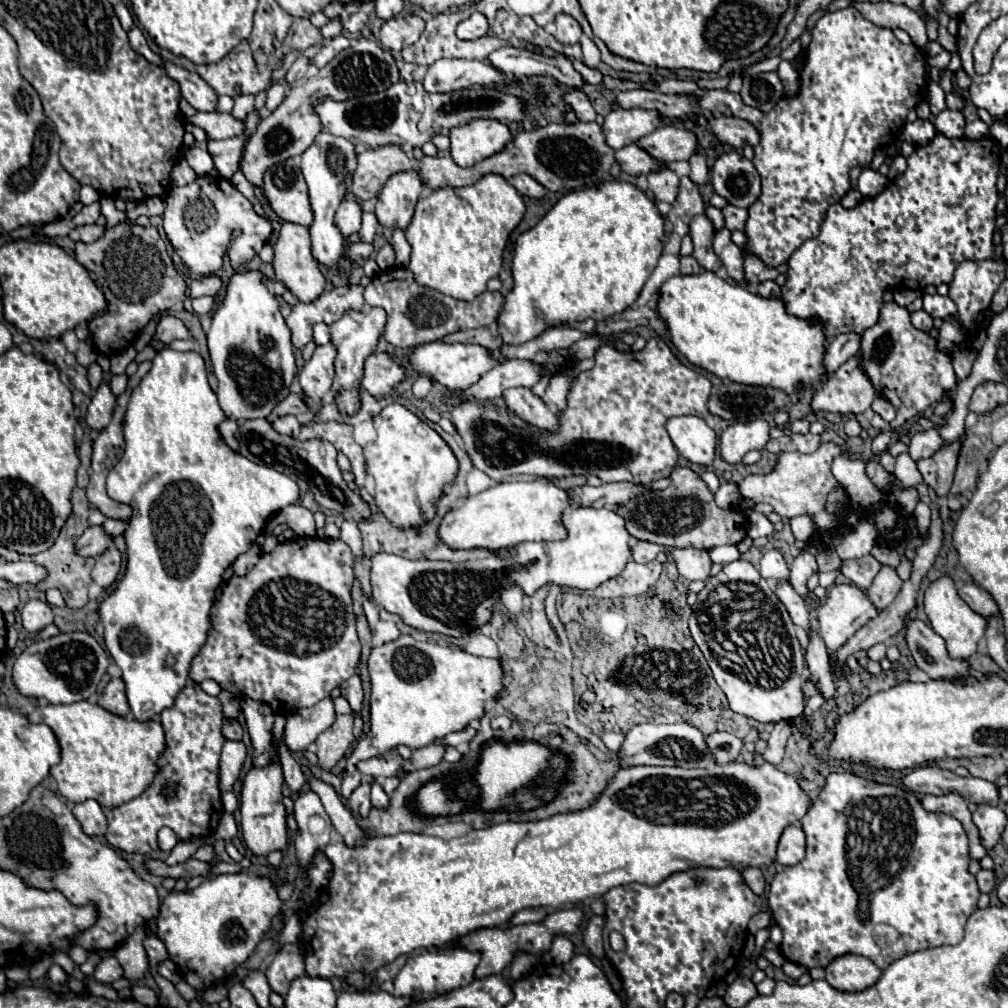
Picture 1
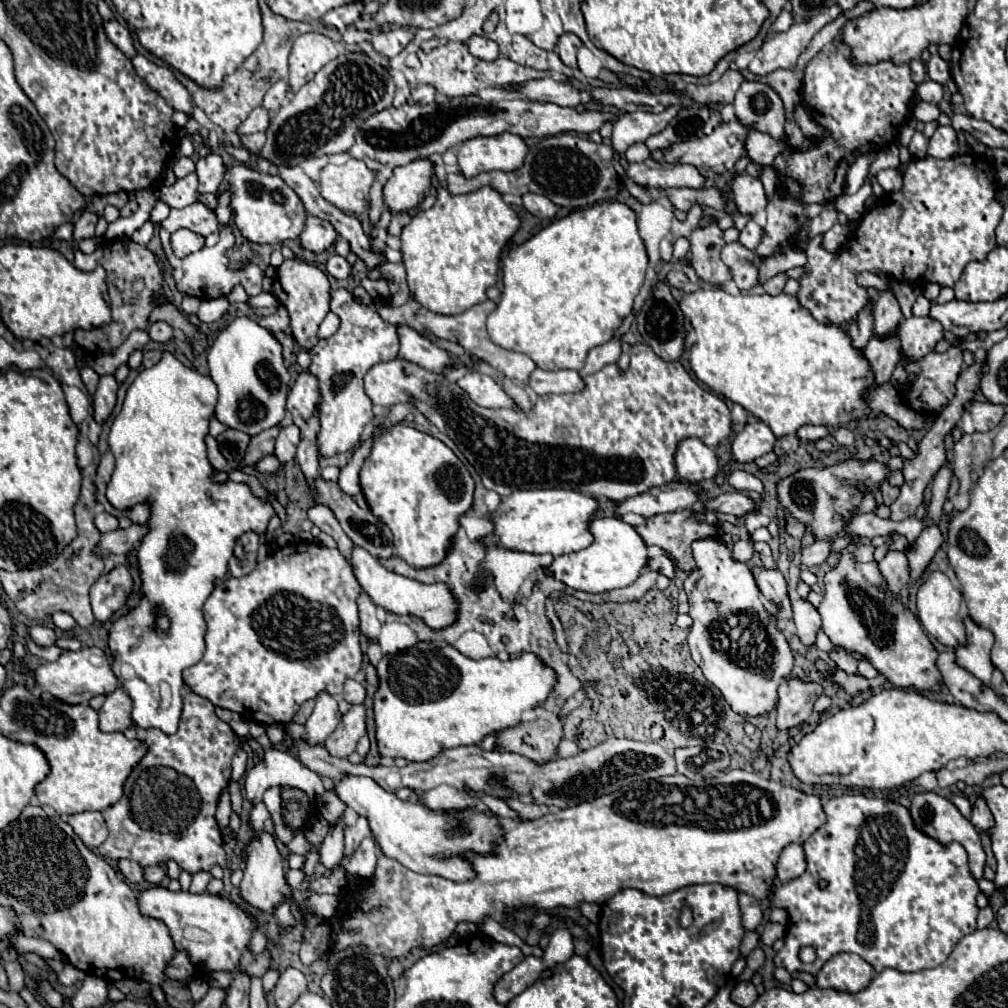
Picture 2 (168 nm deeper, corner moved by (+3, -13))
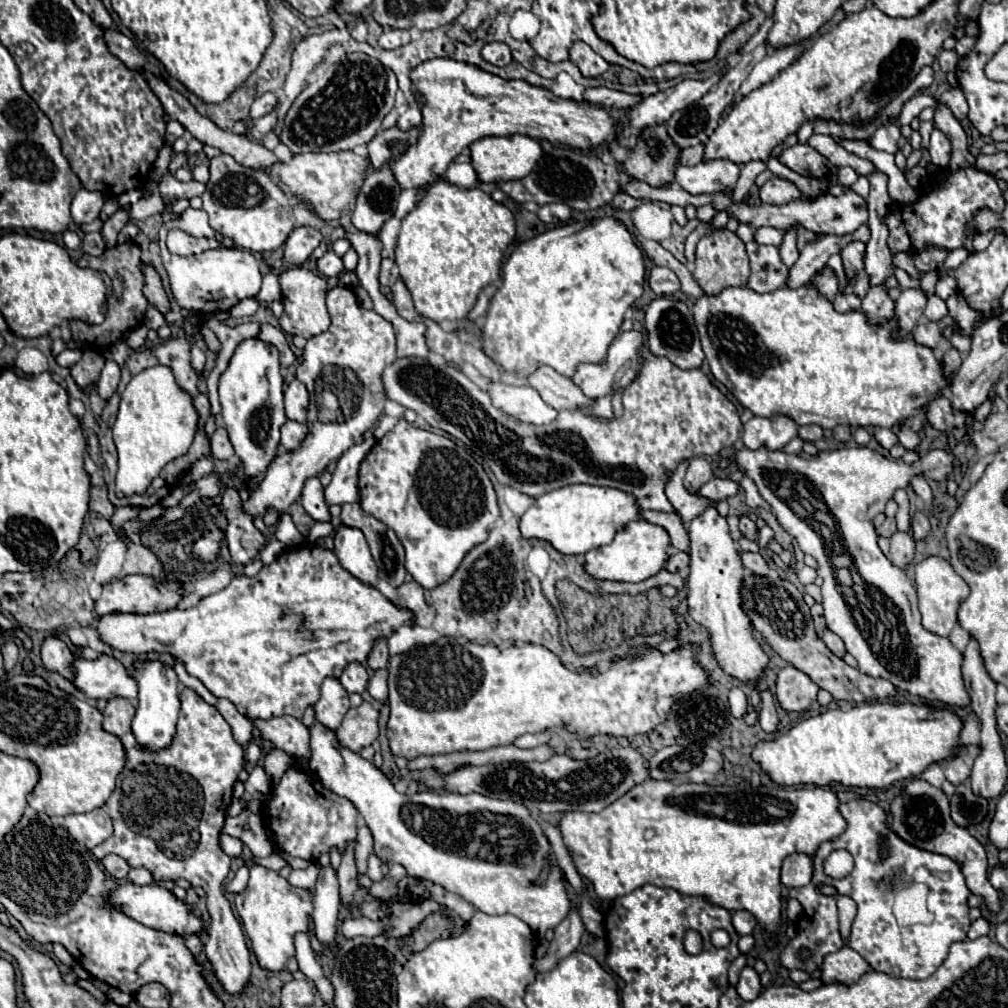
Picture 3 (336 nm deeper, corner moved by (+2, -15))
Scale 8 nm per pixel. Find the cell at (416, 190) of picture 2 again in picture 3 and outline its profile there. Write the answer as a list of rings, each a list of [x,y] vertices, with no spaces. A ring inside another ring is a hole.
[[[425,61],[411,71],[411,79],[425,99],[423,133],[421,139],[391,165],[401,189],[419,189],[435,183],[439,173],[445,173],[447,165],[481,137],[521,133],[579,149],[595,149],[597,145],[605,145],[605,141],[613,141],[617,135],[615,121],[605,109],[593,109],[585,101],[555,97],[551,91],[525,81],[505,81],[461,61]]]

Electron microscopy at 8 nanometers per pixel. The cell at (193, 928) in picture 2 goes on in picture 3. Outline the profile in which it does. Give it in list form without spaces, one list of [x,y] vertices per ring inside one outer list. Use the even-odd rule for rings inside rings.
[[[123,883],[119,885],[117,889],[111,891],[113,897],[111,901],[123,909],[131,919],[147,925],[147,927],[153,927],[153,929],[159,929],[159,931],[167,931],[167,933],[175,933],[175,935],[181,935],[181,937],[189,937],[189,935],[199,935],[201,931],[207,929],[207,925],[203,923],[201,917],[197,917],[185,901],[177,899],[169,889],[165,889],[163,885],[157,885],[157,883],[151,883],[151,885],[133,885],[133,883]]]

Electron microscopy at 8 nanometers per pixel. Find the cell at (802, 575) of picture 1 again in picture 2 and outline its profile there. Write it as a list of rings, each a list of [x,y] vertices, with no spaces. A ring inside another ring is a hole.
[[[794,599],[792,609],[794,609],[794,623],[796,623],[796,629],[798,629],[798,637],[806,645],[814,645],[816,631],[822,625],[820,613],[816,611],[814,605],[810,605],[804,599]]]

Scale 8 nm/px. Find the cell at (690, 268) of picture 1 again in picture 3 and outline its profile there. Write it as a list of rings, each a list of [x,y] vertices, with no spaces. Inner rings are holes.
[[[653,267],[649,273],[649,287],[655,295],[671,295],[681,289],[677,275],[667,267]]]

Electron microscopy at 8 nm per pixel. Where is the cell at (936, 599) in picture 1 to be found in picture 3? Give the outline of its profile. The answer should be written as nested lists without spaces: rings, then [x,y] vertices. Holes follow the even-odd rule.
[[[929,557],[915,565],[915,583],[919,595],[919,611],[923,617],[923,627],[935,635],[949,637],[951,629],[957,625],[957,609],[961,601],[969,595],[969,585],[953,571],[953,567],[941,557]]]

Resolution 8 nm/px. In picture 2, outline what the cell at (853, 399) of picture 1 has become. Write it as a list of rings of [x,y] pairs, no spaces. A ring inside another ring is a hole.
[[[892,333],[888,337],[874,335],[870,343],[864,349],[866,359],[870,361],[876,377],[876,387],[886,383],[896,367],[896,361],[900,357],[900,339],[898,333]]]

